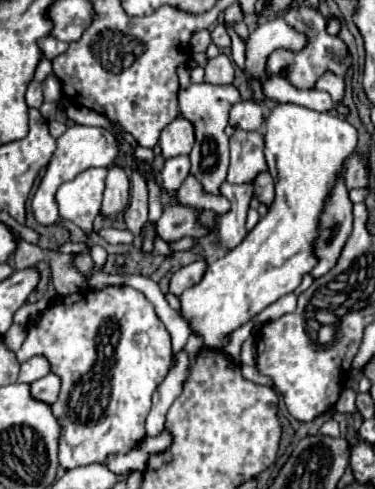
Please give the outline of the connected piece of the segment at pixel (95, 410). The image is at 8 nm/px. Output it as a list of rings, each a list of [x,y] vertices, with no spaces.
[[[106,287],[102,291],[84,291],[84,293],[74,293],[74,295],[66,295],[66,297],[58,297],[54,299],[30,325],[28,325],[28,335],[26,341],[22,343],[22,347],[16,351],[16,357],[20,363],[24,363],[26,359],[34,357],[34,355],[44,355],[48,357],[48,361],[52,363],[52,373],[56,373],[62,379],[62,389],[60,389],[60,397],[58,401],[52,405],[54,417],[58,419],[60,427],[62,427],[62,435],[60,435],[60,467],[64,469],[76,469],[82,465],[90,465],[90,463],[104,463],[106,455],[110,453],[128,453],[132,447],[136,447],[144,437],[144,423],[146,423],[146,415],[150,411],[150,399],[154,389],[162,383],[162,379],[166,377],[166,371],[170,369],[170,359],[172,359],[172,345],[170,345],[170,335],[164,327],[164,323],[160,321],[160,317],[156,315],[154,305],[144,297],[144,293],[132,289],[132,287]]]

